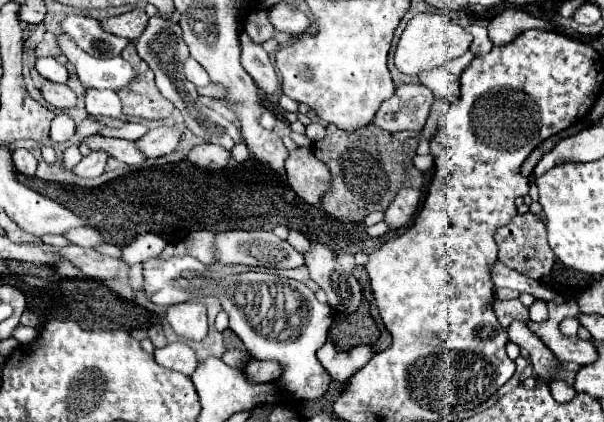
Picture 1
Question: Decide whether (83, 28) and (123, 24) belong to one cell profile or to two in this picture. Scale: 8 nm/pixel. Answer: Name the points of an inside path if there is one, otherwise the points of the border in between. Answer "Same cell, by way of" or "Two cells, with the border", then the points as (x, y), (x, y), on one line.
Two cells, with the border (100, 21), (101, 26), (108, 33), (118, 37), (125, 37), (129, 41)

